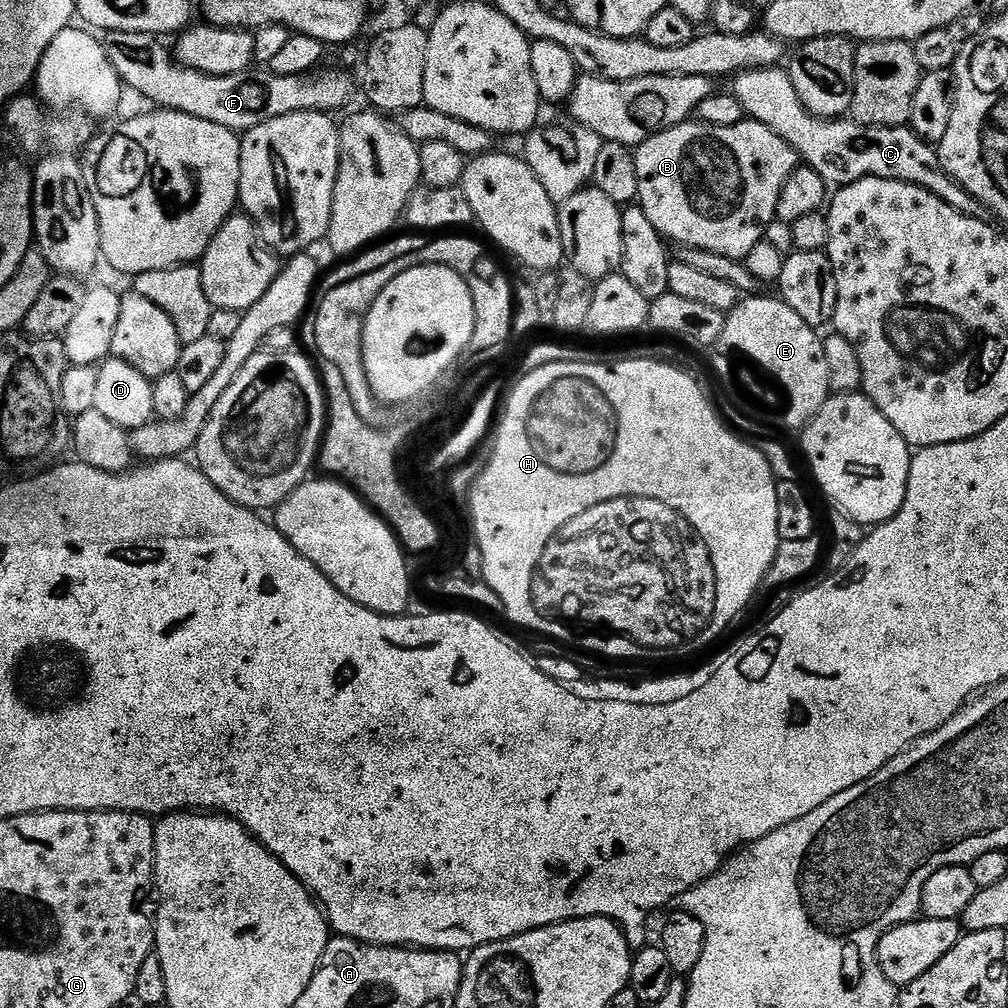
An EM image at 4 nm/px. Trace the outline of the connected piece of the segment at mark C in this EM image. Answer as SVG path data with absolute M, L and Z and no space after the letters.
M780 66L738 72L731 77L730 84L732 95L742 102L745 113L781 136L797 157L814 169L828 185L853 184L867 176L897 180L924 188L970 218L989 219L988 207L974 199L957 180L950 178L950 174L946 174L939 151L916 135L911 127L879 128L858 124L851 118L823 120L802 104L798 90L794 90L794 82Z

